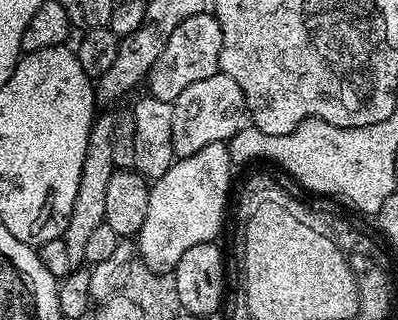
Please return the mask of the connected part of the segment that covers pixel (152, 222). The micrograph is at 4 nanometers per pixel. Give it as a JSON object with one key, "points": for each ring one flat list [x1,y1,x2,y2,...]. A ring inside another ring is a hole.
{"points":[[225,141,208,143,194,155,175,160,150,185,148,215,136,238,140,260,152,271,173,274,180,255,201,241,214,241,226,217,226,196,230,193,230,146]]}

